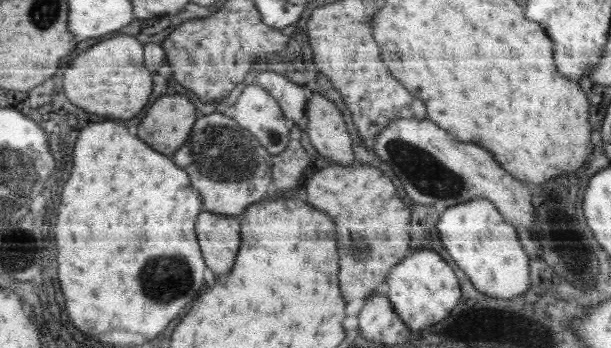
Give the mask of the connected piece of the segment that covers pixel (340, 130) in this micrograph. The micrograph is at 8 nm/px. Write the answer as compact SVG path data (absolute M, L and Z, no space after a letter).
M309 94L305 108L307 143L315 154L330 162L350 166L354 162L350 136L340 110L323 94Z

